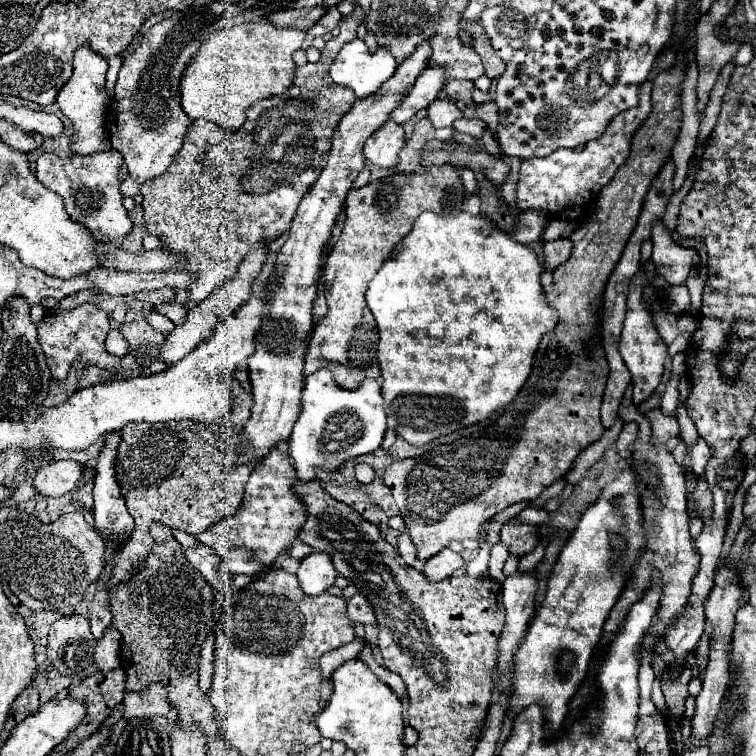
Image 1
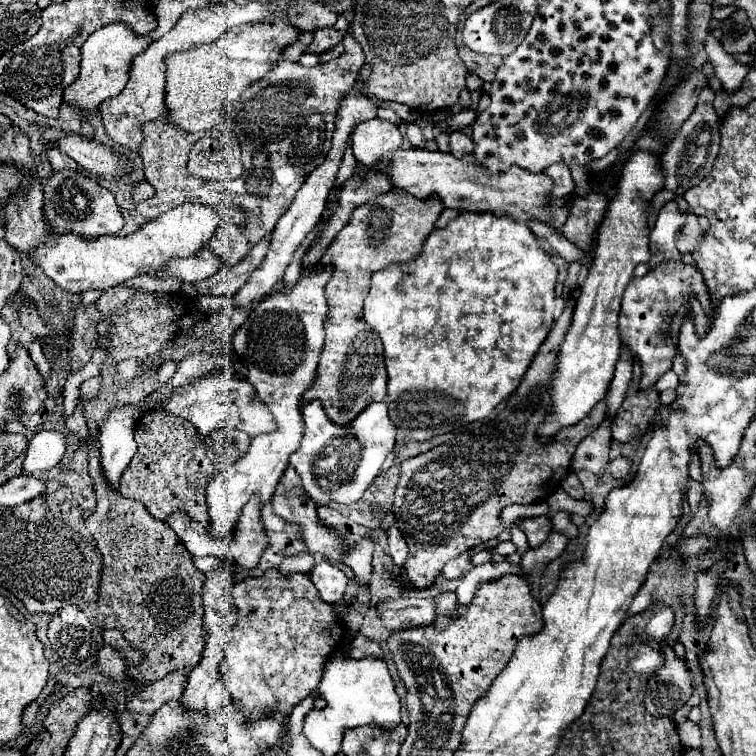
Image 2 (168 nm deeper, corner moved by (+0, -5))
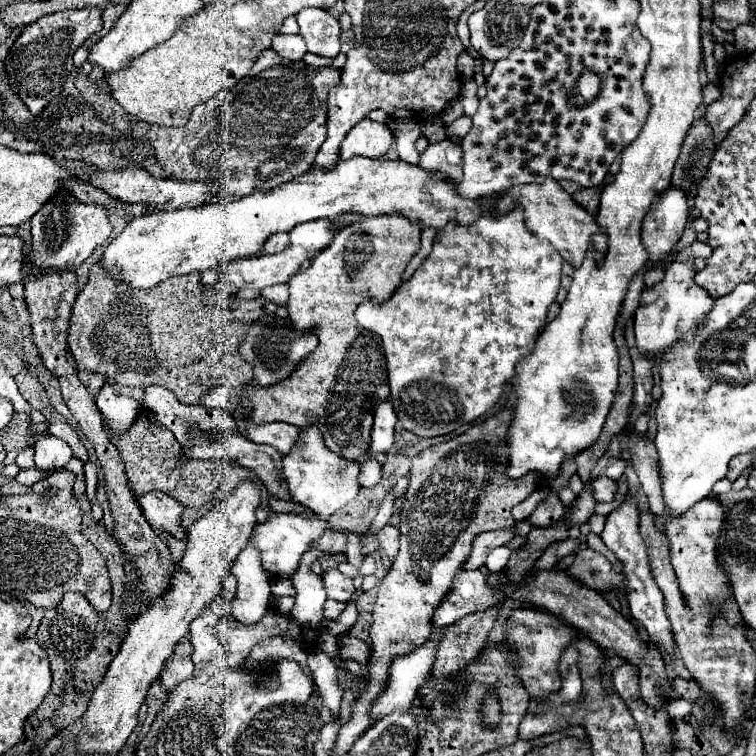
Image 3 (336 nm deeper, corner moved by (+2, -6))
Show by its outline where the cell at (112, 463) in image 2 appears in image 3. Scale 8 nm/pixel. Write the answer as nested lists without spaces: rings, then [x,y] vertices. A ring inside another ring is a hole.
[[[105,383],[101,387],[95,403],[97,403],[105,423],[117,433],[125,433],[141,409],[141,405],[135,399],[121,395],[119,391],[115,391],[115,387],[111,383]]]

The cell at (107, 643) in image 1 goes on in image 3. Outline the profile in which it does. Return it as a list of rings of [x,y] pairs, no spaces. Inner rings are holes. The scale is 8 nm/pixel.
[[[183,639],[181,645],[177,645],[175,649],[175,655],[167,661],[167,667],[163,669],[159,681],[161,685],[165,687],[165,691],[171,691],[177,683],[189,679],[189,675],[193,675],[193,661],[191,661],[191,655],[193,655],[193,645],[189,639]]]

